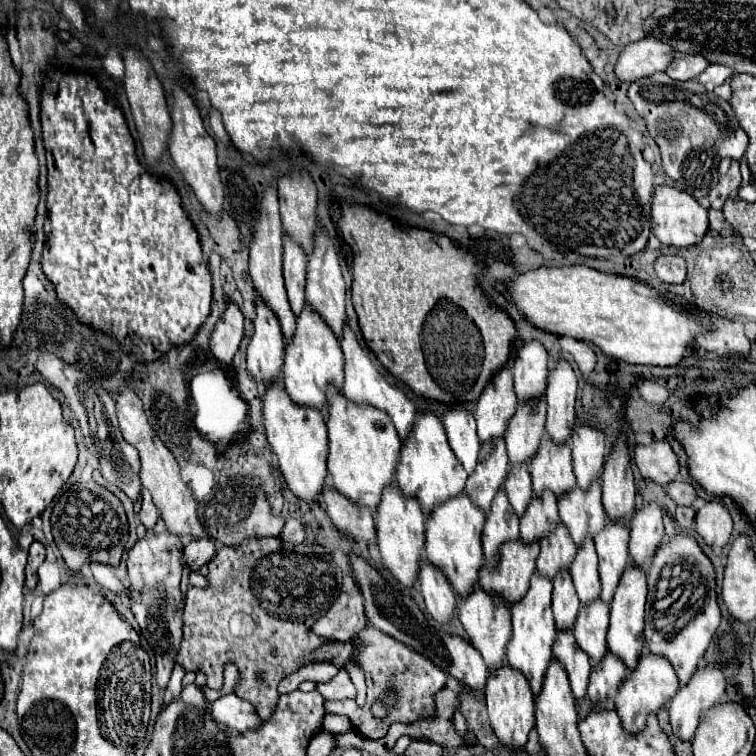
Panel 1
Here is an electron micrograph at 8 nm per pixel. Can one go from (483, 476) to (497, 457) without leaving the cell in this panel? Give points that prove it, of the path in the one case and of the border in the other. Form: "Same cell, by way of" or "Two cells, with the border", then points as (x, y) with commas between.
Same cell, by way of (499, 468)

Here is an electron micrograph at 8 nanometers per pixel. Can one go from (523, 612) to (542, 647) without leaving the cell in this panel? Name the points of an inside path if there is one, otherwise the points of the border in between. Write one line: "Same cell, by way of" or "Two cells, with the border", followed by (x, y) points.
Same cell, by way of (536, 631), (540, 648)

